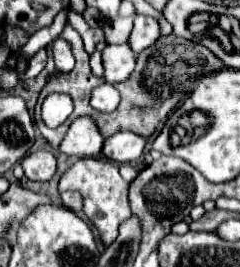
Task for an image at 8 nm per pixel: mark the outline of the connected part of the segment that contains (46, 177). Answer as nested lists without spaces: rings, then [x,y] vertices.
[[[46,149],[26,155],[20,165],[30,181],[50,181],[56,173],[56,157]]]

